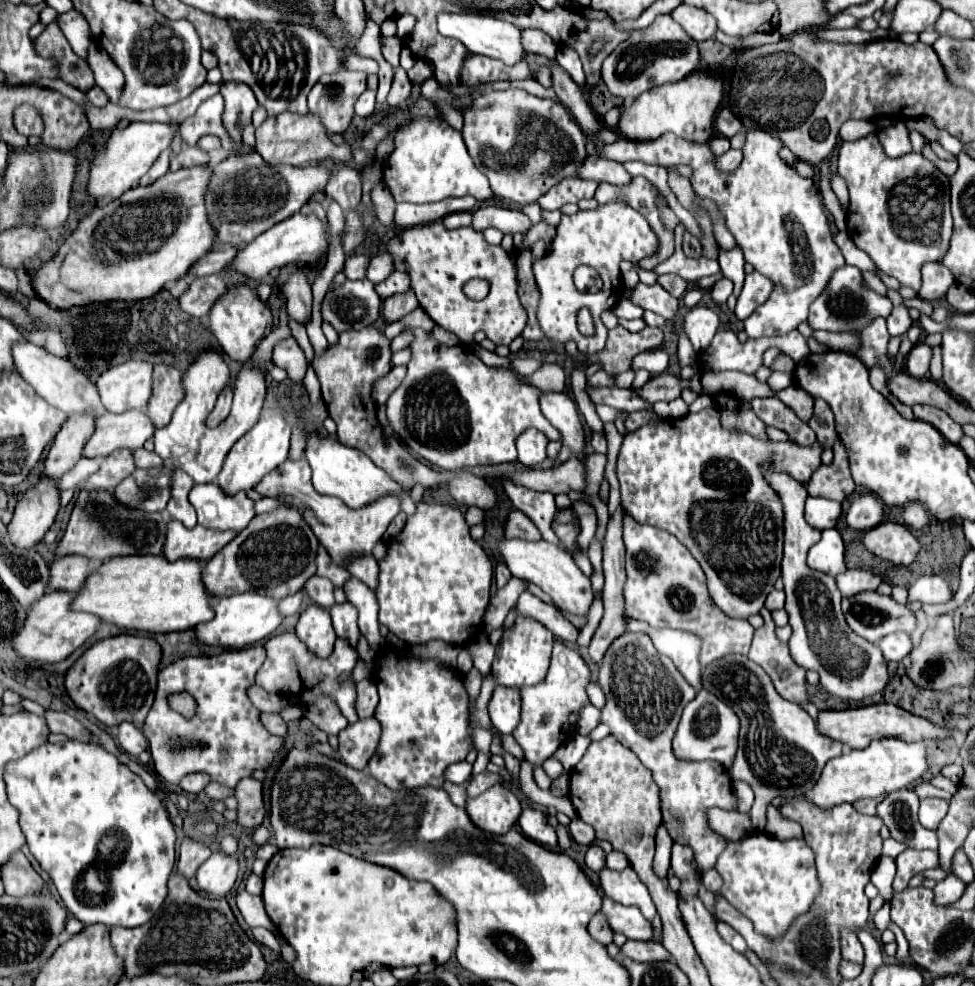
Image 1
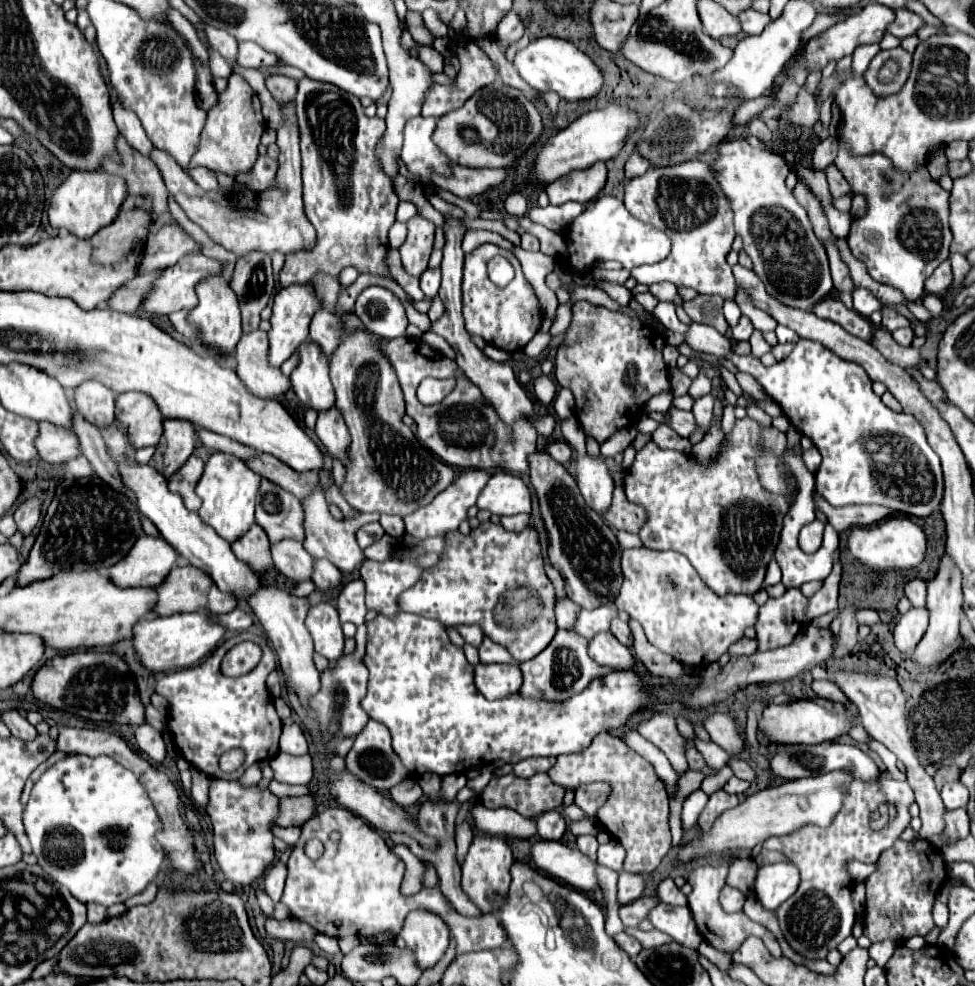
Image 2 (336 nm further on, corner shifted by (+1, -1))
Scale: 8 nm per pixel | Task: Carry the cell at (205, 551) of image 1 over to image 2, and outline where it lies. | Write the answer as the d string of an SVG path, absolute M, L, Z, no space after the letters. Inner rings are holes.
M141 535L129 557L109 569L109 577L121 587L159 587L177 559L177 551L163 537Z

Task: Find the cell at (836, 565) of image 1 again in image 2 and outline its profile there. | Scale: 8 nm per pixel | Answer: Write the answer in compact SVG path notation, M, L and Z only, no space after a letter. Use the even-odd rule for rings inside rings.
M797 501L785 515L781 541L775 553L775 559L783 571L781 581L787 589L799 587L805 581L823 581L833 569L833 557L839 547L837 531L829 529L827 525L823 533L823 545L819 547L819 551L811 555L803 553L797 545L797 531L793 531L793 509L797 509Z

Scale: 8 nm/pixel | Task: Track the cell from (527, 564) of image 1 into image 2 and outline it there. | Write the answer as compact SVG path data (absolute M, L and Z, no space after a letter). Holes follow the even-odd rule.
M611 631L597 633L593 639L589 639L589 657L593 657L599 665L613 667L615 671L633 669L631 649L621 645Z

